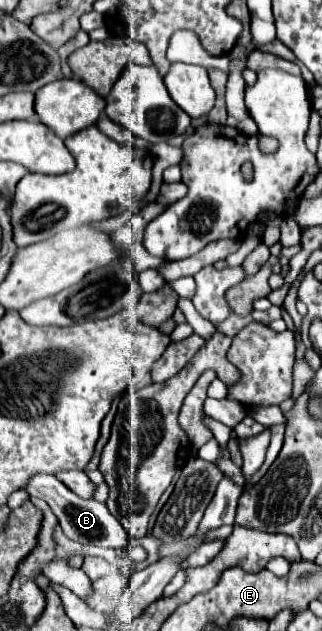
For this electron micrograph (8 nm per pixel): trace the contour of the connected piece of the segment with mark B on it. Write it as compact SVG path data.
M38 474L34 476L24 490L32 496L32 498L42 498L50 504L50 508L54 510L54 514L60 520L60 526L64 530L64 534L70 540L76 540L80 544L94 544L94 546L102 546L102 548L122 548L120 544L124 544L124 528L120 526L120 522L110 514L110 510L106 508L104 502L98 500L84 500L80 496L76 496L64 482L60 482L56 476L48 476L48 474Z

